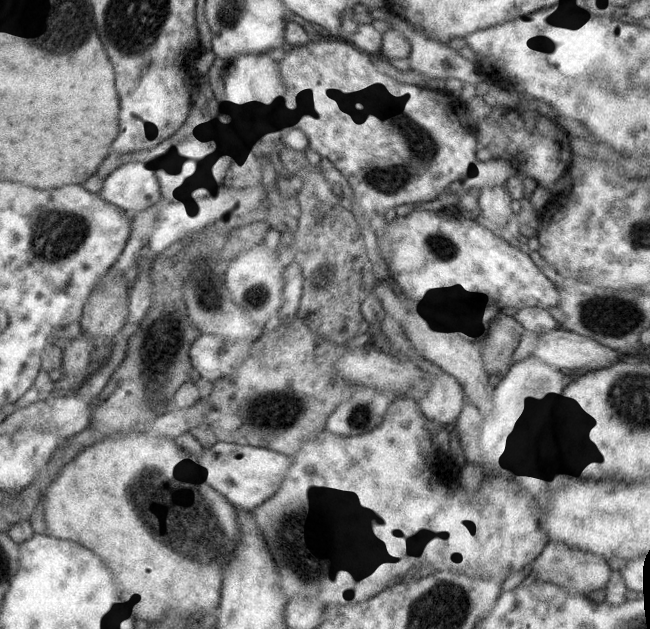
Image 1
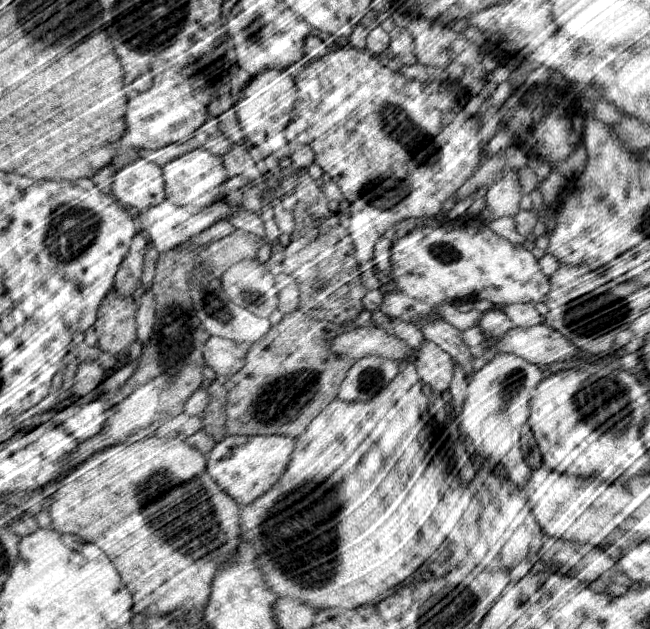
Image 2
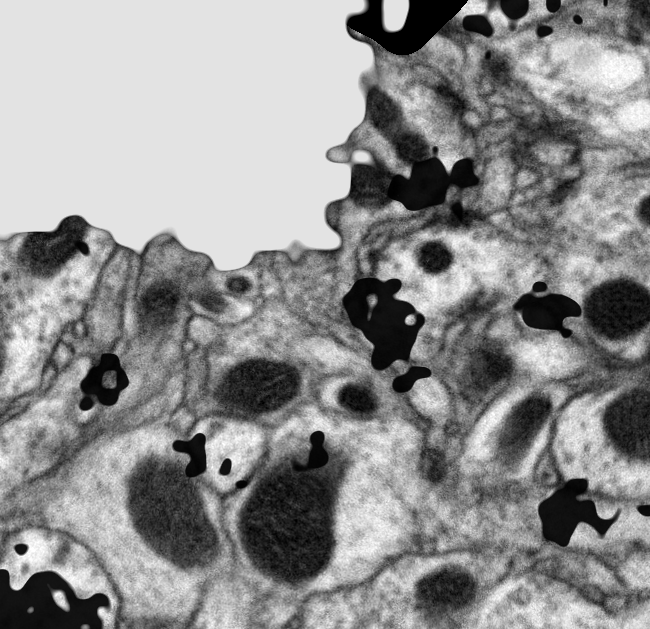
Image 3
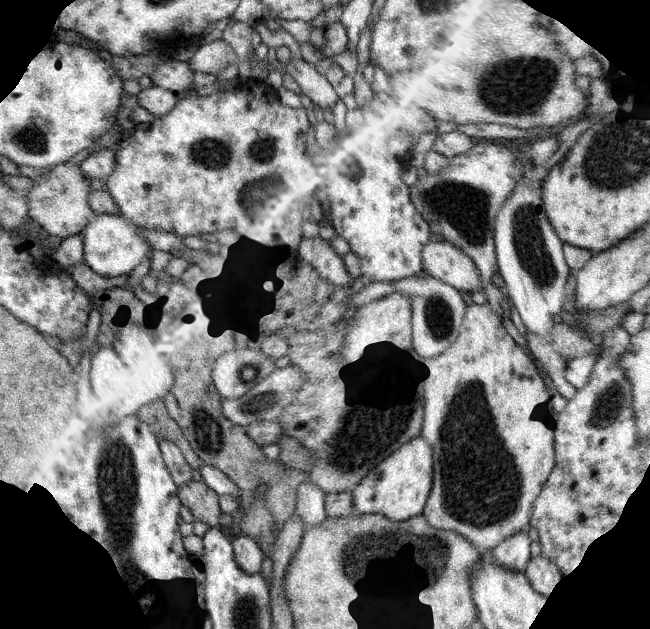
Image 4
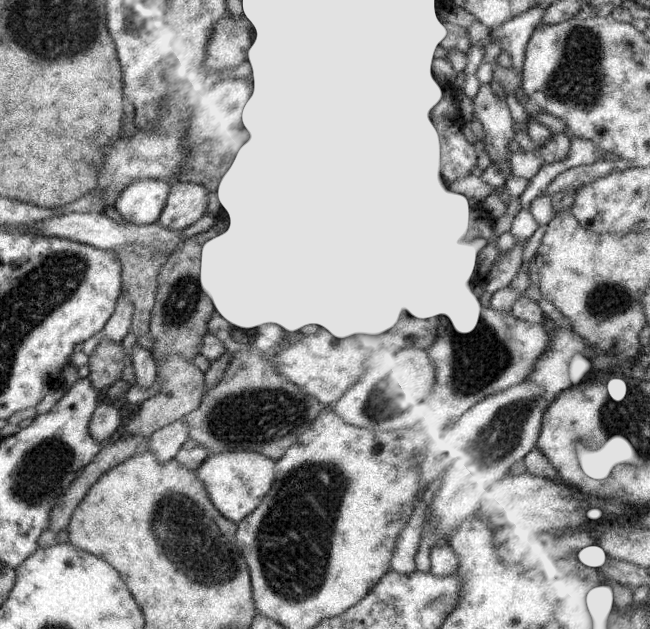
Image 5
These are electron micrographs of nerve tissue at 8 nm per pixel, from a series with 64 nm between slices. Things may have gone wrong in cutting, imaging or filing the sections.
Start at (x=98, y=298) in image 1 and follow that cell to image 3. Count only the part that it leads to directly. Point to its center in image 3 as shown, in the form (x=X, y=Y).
(x=102, y=320)

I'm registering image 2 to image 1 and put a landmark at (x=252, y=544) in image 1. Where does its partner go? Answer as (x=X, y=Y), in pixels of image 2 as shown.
(x=247, y=537)

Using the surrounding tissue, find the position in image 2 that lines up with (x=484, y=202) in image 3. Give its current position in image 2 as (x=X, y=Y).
(x=494, y=205)

